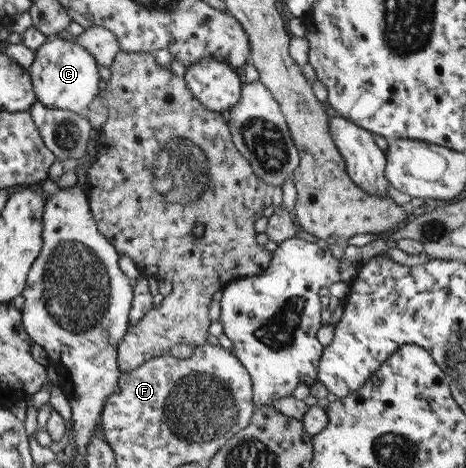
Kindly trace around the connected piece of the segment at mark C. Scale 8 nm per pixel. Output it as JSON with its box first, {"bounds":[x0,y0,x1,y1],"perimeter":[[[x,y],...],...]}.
{"bounds":[26,37,100,118],"perimeter":[[[47,37],[34,51],[32,64],[26,68],[34,97],[49,109],[63,109],[85,118],[87,107],[97,94],[100,77],[93,56],[76,42]]]}

